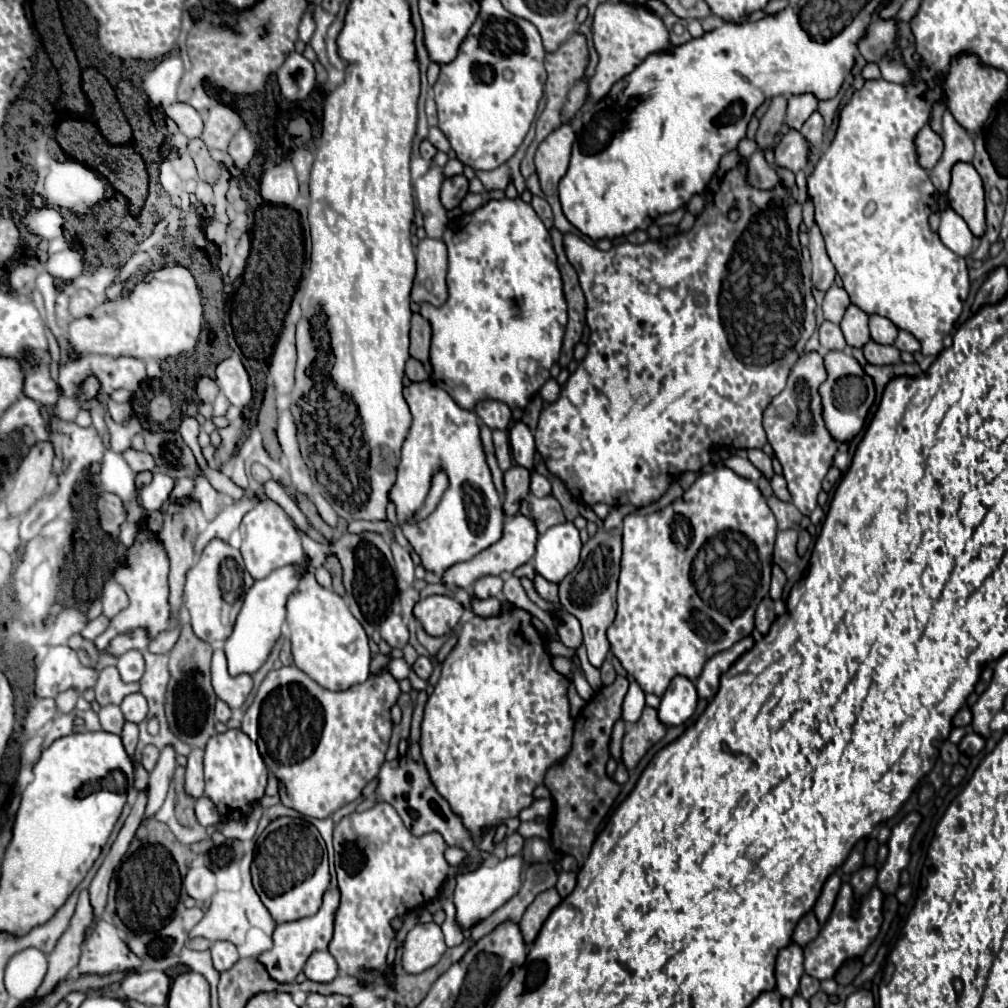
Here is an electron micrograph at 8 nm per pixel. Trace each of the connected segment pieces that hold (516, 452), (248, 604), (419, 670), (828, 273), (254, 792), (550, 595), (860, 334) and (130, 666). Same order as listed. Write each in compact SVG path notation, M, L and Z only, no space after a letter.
M518 421L510 427L508 437L510 437L510 449L512 449L514 463L520 467L532 469L534 467L534 455L536 455L532 431L522 421Z
M280 567L268 577L254 581L250 591L244 597L244 605L236 617L232 635L224 643L224 653L228 659L228 673L232 677L242 673L256 673L268 659L274 643L280 637L282 623L286 619L286 601L298 585L298 571L290 567Z
M418 657L414 663L414 671L420 679L428 679L432 675L432 659L430 657Z
M814 225L810 231L810 257L812 257L812 283L816 289L820 291L826 291L832 283L834 283L834 277L836 277L836 269L826 253L826 247L824 247L824 239L820 235L820 229L818 225Z
M228 729L226 733L218 733L208 741L204 755L204 775L206 795L218 805L218 811L224 819L236 821L254 809L268 783L268 769L256 745L240 729Z
M536 575L534 583L536 583L536 591L538 591L538 595L540 595L542 599L552 601L554 605L558 605L558 585L546 581L546 579L540 577L540 575Z
M850 305L846 309L846 315L844 315L840 327L842 327L844 337L850 347L862 347L862 345L866 345L866 341L870 341L868 315L856 305Z
M132 649L132 651L126 651L124 655L118 657L118 671L122 675L122 681L126 683L138 683L144 675L144 657L140 651Z

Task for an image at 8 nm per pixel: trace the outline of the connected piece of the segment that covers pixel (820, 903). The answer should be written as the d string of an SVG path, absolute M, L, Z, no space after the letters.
M834 873L828 877L826 885L822 887L822 893L814 905L814 913L818 913L818 921L820 925L826 921L826 917L830 915L830 909L834 907L834 901L836 901L836 895L838 895L838 889L840 889L840 875Z

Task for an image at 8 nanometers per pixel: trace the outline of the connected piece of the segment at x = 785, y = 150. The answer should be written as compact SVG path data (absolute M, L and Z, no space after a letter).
M788 131L780 145L776 147L774 151L774 157L776 157L776 163L780 167L786 167L790 169L792 173L804 169L808 165L808 157L810 157L810 145L808 141L800 135L800 131Z

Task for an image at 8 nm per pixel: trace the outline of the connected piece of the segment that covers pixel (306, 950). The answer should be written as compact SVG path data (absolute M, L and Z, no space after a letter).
M334 887L334 889L326 891L324 903L322 903L322 907L320 907L320 911L316 915L304 917L304 919L298 919L298 921L290 921L290 923L276 925L276 929L272 933L272 939L274 939L272 949L256 957L256 961L266 967L268 975L274 981L278 981L278 983L294 983L294 979L302 971L306 959L314 951L322 951L322 949L328 947L330 937L332 937L332 927L334 927L334 909L338 907L338 901L340 901L338 889Z

